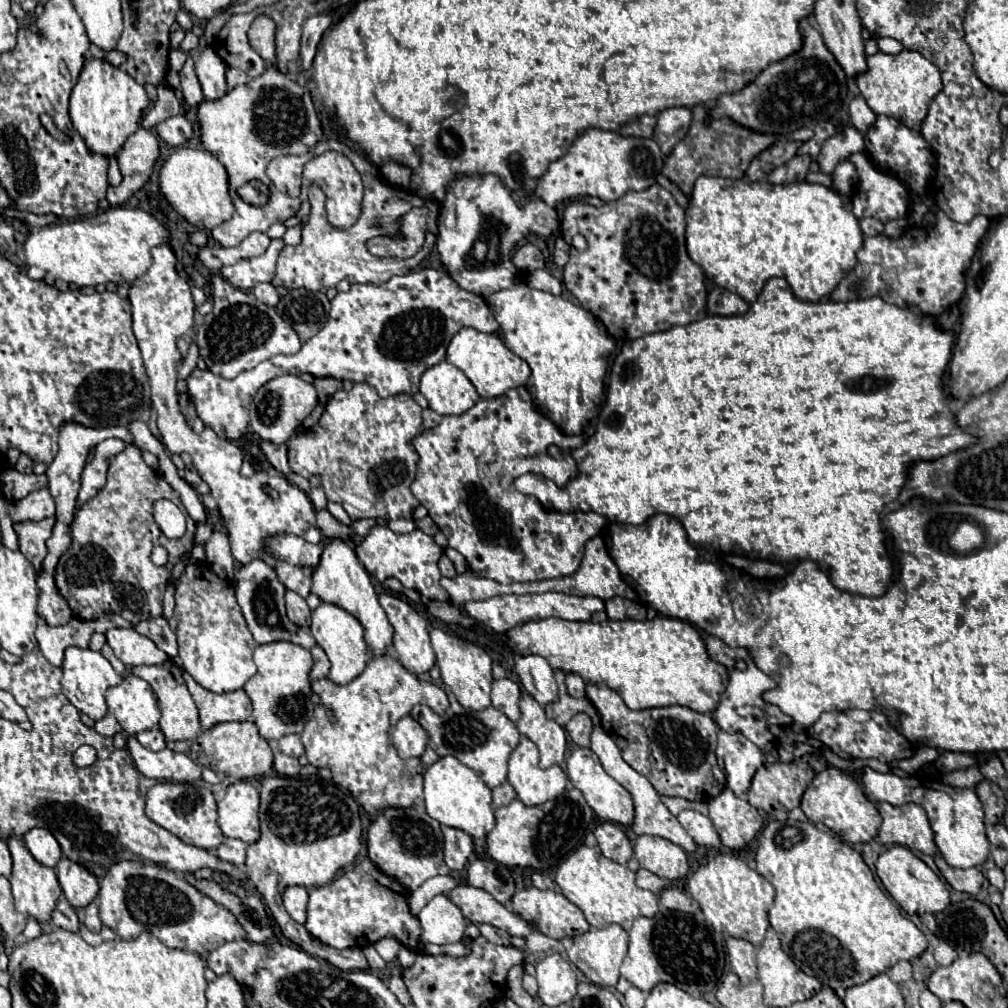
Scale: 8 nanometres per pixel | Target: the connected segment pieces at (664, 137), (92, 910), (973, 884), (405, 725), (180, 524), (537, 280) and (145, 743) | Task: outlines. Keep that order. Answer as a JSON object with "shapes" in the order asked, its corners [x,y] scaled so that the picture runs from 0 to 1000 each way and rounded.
{"shapes":[[[[665,106],[653,113],[653,124],[649,128],[649,138],[657,148],[657,154],[663,154],[669,144],[679,138],[683,132],[687,120],[687,108],[685,106]]],[[[91,894],[85,902],[83,902],[83,918],[89,922],[89,924],[99,924],[101,922],[101,914],[97,910],[97,894]]],[[[929,848],[927,854],[929,854],[933,866],[937,868],[937,872],[948,884],[956,884],[956,886],[962,886],[962,888],[968,888],[972,884],[974,874],[976,874],[976,868],[970,862],[946,862],[933,848]]],[[[399,711],[389,725],[389,737],[399,753],[417,751],[425,739],[425,727],[409,711]]],[[[167,495],[153,497],[151,509],[153,509],[153,515],[155,515],[159,527],[167,535],[179,535],[185,529],[185,513],[177,505],[177,501],[173,501],[171,497],[167,497]]],[[[538,267],[526,269],[526,271],[522,273],[522,281],[524,281],[526,285],[530,285],[530,287],[544,289],[544,291],[548,291],[548,293],[556,293],[556,289],[558,289],[556,279],[552,279],[546,271],[542,271],[542,269],[538,269]]],[[[147,723],[147,725],[141,725],[135,729],[135,733],[139,735],[139,739],[147,745],[159,745],[165,741],[165,733],[163,733],[163,727],[159,723]]]]}

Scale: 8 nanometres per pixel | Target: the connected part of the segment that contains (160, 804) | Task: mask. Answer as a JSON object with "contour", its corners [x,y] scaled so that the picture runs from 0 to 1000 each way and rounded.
{"contour":[[[155,777],[145,787],[145,809],[192,840],[214,842],[222,834],[222,828],[214,816],[214,795],[204,781],[198,781],[194,785],[194,781],[188,777]]]}

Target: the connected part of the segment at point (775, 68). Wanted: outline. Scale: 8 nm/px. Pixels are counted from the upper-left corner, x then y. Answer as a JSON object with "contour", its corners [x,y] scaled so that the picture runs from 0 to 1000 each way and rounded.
{"contour":[[[802,17],[794,21],[794,35],[796,47],[790,53],[764,63],[750,74],[746,86],[714,94],[712,102],[702,108],[700,122],[706,120],[706,114],[708,118],[724,116],[728,122],[744,130],[780,136],[796,126],[808,126],[813,118],[819,120],[833,110],[841,94],[841,76],[837,68],[815,41],[815,35],[806,27]]]}

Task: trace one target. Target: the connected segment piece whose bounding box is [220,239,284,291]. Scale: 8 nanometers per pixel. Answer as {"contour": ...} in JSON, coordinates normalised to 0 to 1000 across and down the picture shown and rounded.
{"contour":[[[272,237],[262,253],[250,255],[250,257],[240,257],[234,263],[220,265],[218,273],[226,281],[230,281],[232,285],[238,285],[242,289],[250,287],[254,281],[270,279],[272,267],[274,267],[274,255],[280,249],[280,245],[282,245],[282,239],[280,237]]]}

